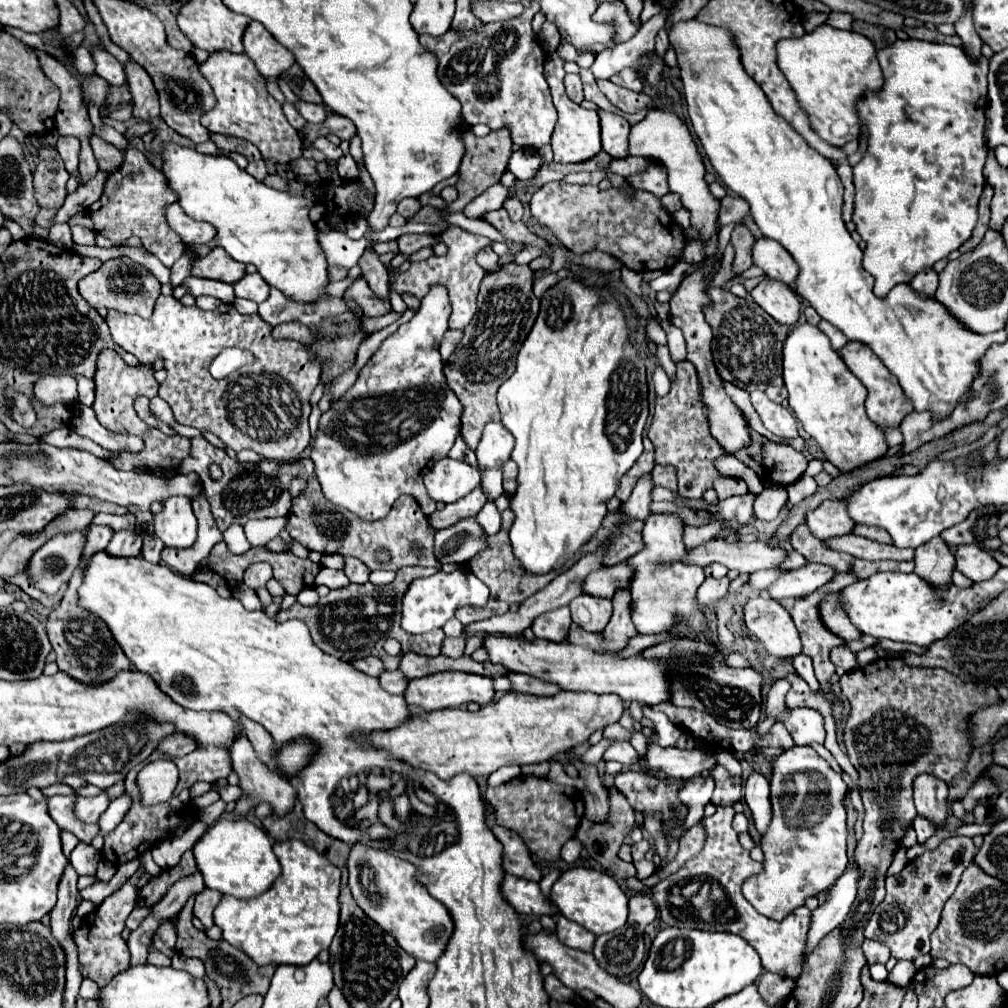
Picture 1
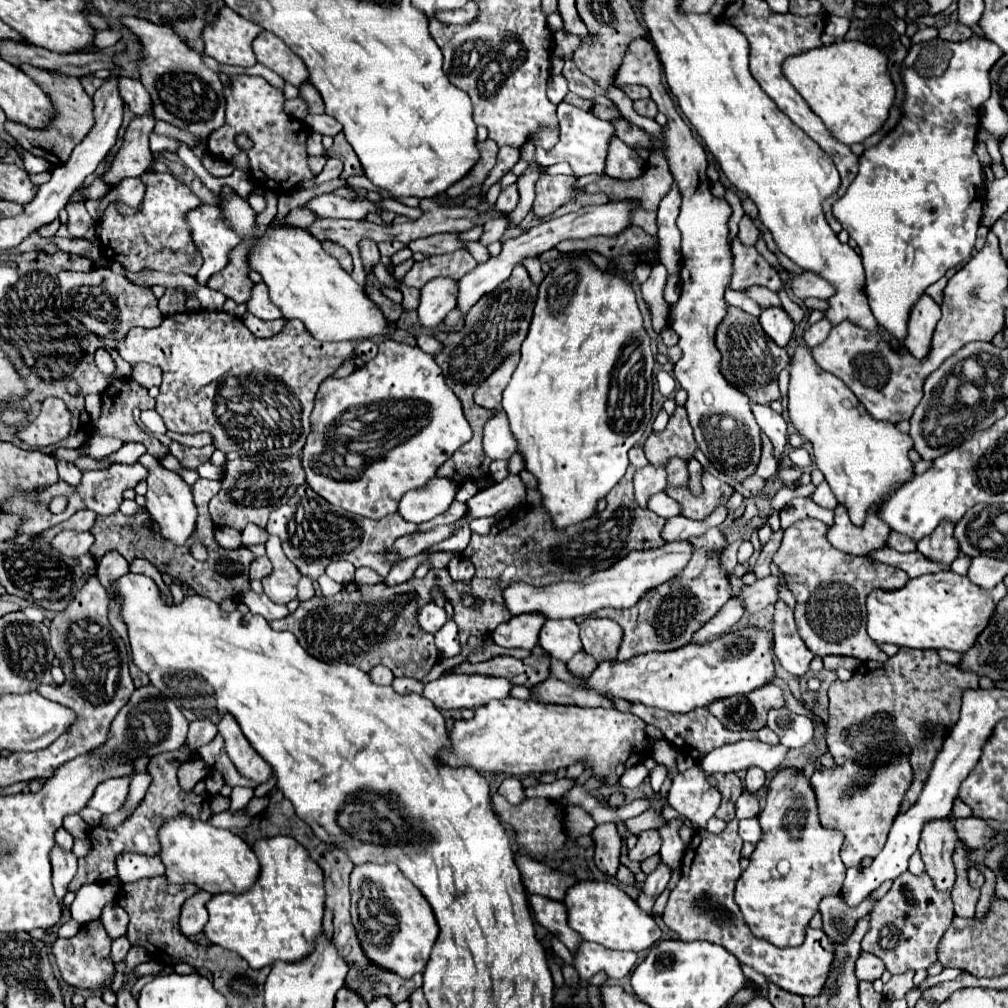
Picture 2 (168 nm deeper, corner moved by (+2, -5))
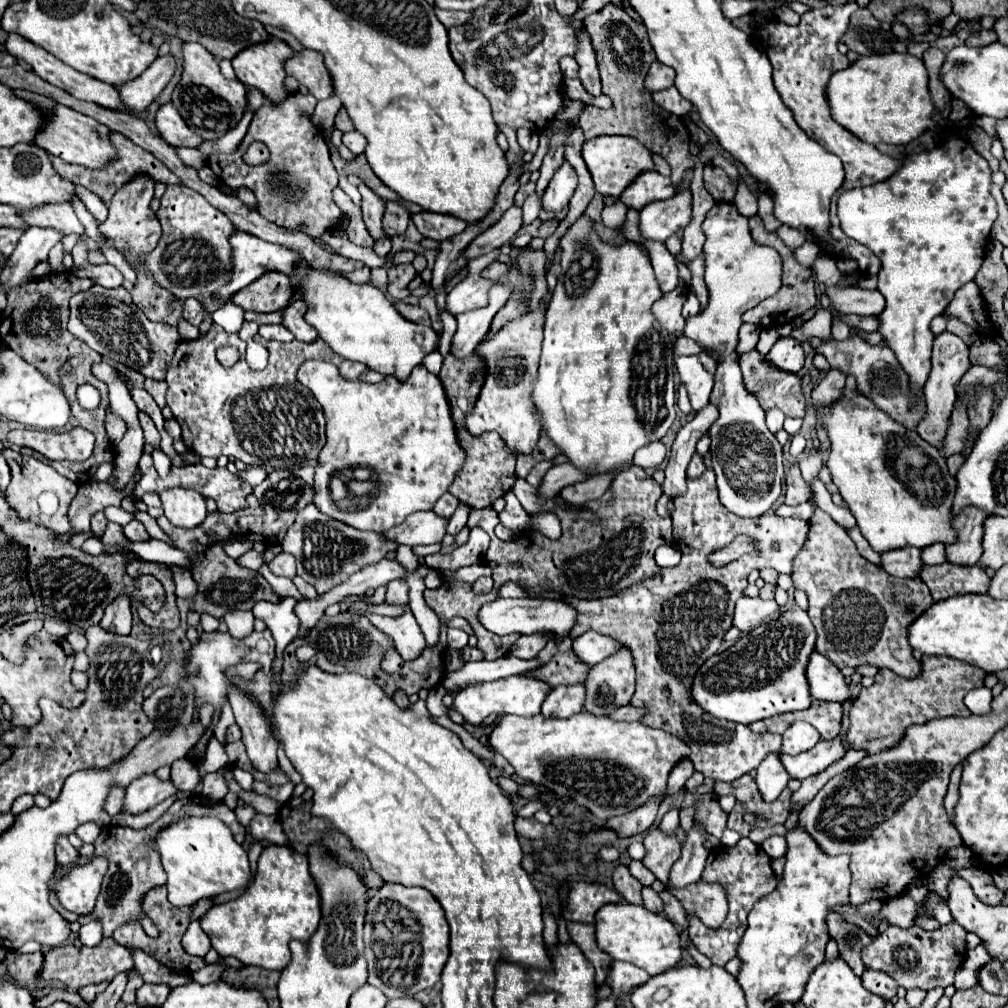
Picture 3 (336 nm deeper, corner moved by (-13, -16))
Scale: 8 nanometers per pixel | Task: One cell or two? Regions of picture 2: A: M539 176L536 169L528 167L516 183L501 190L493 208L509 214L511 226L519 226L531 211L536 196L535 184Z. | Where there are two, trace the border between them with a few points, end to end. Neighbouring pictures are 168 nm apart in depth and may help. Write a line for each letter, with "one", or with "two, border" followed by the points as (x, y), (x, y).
A: two, border (516, 183), (518, 201), (509, 214)

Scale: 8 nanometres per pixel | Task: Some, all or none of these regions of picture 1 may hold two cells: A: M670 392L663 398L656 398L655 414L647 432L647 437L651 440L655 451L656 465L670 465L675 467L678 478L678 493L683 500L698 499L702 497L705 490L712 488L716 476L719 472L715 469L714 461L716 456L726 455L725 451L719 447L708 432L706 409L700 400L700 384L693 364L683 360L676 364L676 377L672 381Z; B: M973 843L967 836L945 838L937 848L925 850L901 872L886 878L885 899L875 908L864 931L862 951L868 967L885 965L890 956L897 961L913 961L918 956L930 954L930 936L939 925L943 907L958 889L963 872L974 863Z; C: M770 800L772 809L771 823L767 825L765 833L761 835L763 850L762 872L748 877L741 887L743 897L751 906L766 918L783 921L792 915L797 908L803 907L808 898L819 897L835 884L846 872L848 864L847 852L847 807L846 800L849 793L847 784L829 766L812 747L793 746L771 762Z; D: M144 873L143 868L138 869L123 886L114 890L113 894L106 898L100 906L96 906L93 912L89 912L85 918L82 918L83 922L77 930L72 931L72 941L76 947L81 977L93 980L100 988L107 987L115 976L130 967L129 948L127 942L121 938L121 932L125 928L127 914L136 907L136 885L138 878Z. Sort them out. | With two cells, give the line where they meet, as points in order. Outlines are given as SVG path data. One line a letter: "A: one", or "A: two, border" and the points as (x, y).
A: one
B: two, border (865, 939), (873, 939), (882, 943), (890, 955)
C: one
D: one

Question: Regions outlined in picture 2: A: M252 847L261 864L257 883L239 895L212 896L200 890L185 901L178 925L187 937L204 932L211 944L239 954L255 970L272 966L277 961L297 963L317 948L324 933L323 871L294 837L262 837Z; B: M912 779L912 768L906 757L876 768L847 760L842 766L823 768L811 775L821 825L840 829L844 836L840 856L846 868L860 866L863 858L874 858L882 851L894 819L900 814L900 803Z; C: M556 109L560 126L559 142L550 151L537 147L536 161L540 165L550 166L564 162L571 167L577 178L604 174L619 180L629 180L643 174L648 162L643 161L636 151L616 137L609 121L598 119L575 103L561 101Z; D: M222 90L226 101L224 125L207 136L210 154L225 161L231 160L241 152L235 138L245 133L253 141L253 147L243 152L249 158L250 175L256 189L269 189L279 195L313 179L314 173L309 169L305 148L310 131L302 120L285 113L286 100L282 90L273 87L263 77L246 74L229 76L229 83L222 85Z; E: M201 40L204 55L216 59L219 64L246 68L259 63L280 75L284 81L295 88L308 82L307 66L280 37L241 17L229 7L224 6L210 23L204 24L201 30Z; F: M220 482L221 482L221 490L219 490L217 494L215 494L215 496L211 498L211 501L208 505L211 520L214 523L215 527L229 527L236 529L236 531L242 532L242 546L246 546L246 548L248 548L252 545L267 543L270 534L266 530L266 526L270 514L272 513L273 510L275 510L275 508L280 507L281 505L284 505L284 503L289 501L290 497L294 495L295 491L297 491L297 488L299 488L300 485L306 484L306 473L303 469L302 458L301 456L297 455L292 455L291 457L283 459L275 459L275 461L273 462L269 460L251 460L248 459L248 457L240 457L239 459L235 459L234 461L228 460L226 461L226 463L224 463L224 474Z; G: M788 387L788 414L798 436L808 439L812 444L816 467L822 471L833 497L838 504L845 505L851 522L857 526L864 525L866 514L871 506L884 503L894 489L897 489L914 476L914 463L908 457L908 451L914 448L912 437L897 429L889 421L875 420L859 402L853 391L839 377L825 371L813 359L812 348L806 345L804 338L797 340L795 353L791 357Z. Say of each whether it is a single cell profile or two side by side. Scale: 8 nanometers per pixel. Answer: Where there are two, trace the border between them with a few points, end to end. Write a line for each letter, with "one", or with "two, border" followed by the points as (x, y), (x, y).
A: two, border (212, 896), (205, 906), (208, 919), (204, 925), (204, 931)
B: one
C: two, border (615, 136), (608, 142), (603, 169), (604, 173)
D: one
E: two, border (263, 31), (251, 41), (252, 52), (257, 62)
F: two, border (265, 528), (249, 522), (242, 531)
G: one

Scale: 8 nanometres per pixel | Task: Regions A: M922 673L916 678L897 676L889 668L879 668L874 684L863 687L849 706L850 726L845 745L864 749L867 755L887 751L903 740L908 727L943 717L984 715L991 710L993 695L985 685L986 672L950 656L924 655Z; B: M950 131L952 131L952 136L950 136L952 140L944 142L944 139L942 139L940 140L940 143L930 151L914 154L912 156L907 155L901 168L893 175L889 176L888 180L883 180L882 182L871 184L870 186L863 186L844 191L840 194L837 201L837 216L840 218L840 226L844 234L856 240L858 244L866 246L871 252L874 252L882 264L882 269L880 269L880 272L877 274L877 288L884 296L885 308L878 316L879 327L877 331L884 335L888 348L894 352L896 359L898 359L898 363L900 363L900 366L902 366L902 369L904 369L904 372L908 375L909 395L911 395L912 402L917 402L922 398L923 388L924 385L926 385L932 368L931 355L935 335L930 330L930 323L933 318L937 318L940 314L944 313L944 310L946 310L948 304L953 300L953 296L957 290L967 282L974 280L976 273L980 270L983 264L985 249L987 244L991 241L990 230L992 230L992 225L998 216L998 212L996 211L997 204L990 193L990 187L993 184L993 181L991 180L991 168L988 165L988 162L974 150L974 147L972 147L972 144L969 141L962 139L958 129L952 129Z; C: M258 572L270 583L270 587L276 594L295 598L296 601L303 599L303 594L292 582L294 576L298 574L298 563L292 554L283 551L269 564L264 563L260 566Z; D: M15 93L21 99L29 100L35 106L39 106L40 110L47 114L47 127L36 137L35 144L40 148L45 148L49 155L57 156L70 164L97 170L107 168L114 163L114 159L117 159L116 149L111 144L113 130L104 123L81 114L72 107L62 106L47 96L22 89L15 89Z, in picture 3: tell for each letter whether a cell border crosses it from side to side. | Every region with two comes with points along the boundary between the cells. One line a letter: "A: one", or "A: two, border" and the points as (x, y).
A: two, border (985, 685), (972, 689), (962, 700), (972, 713)
B: one
C: two, border (269, 564), (269, 569), (272, 572), (291, 579)
D: one

